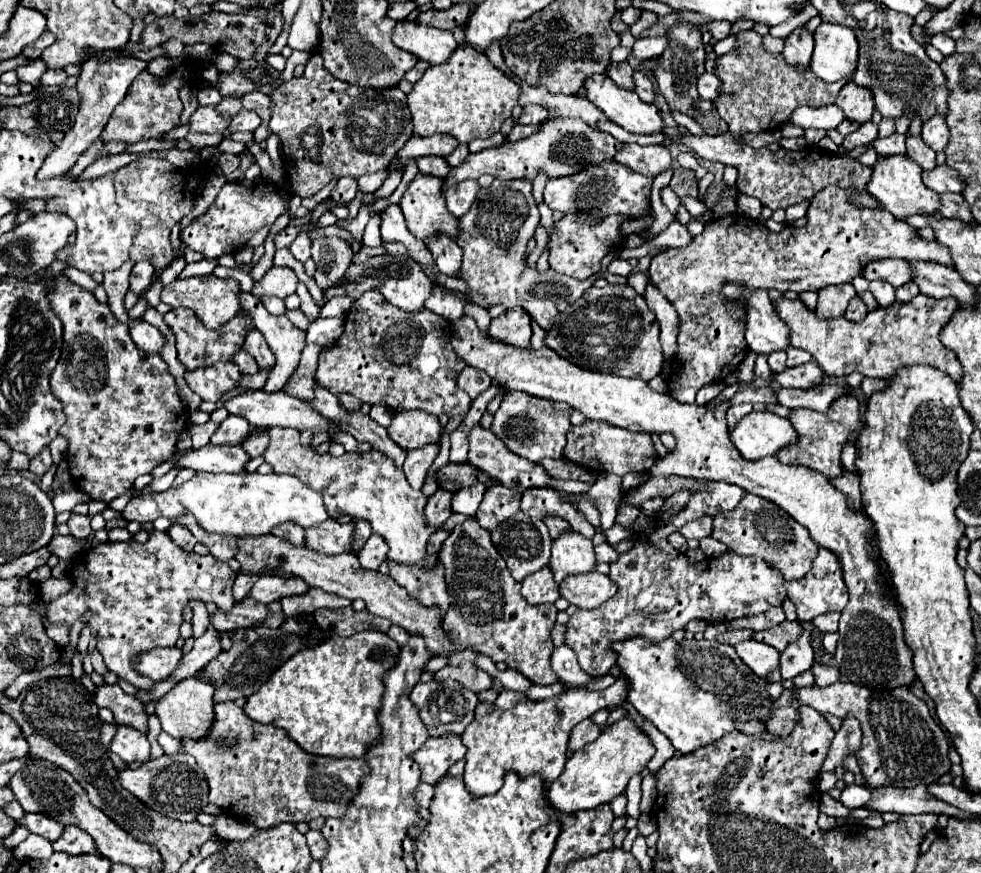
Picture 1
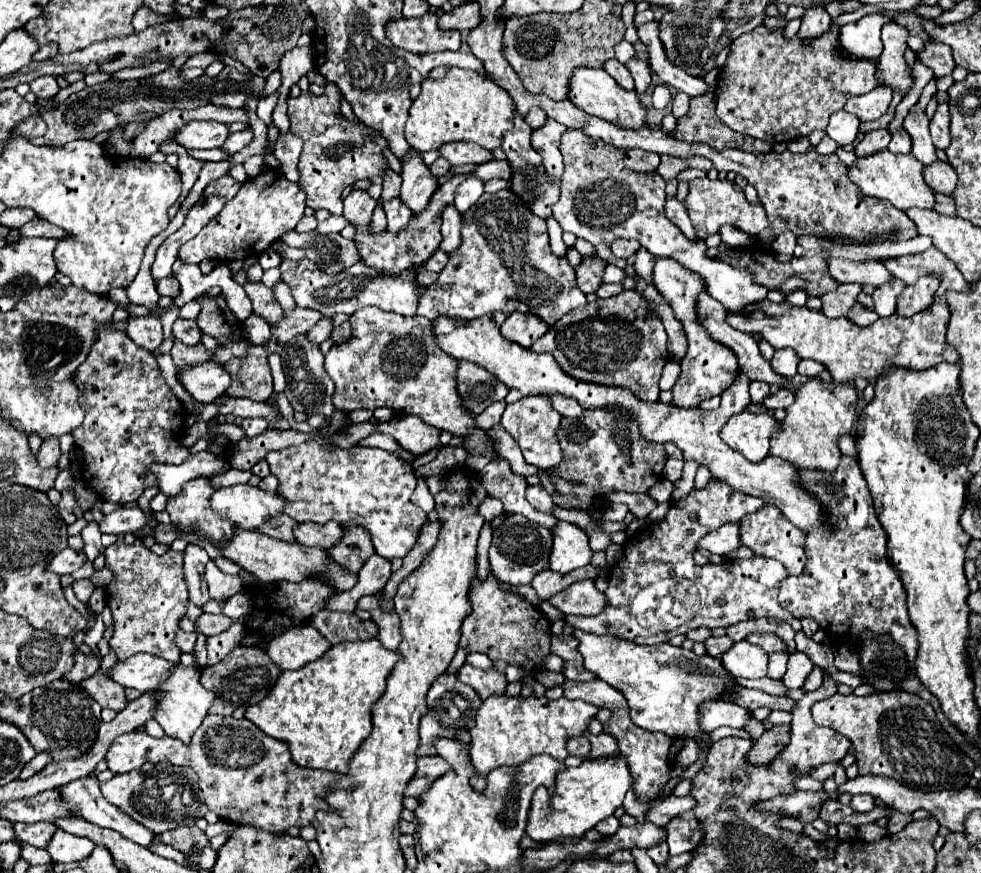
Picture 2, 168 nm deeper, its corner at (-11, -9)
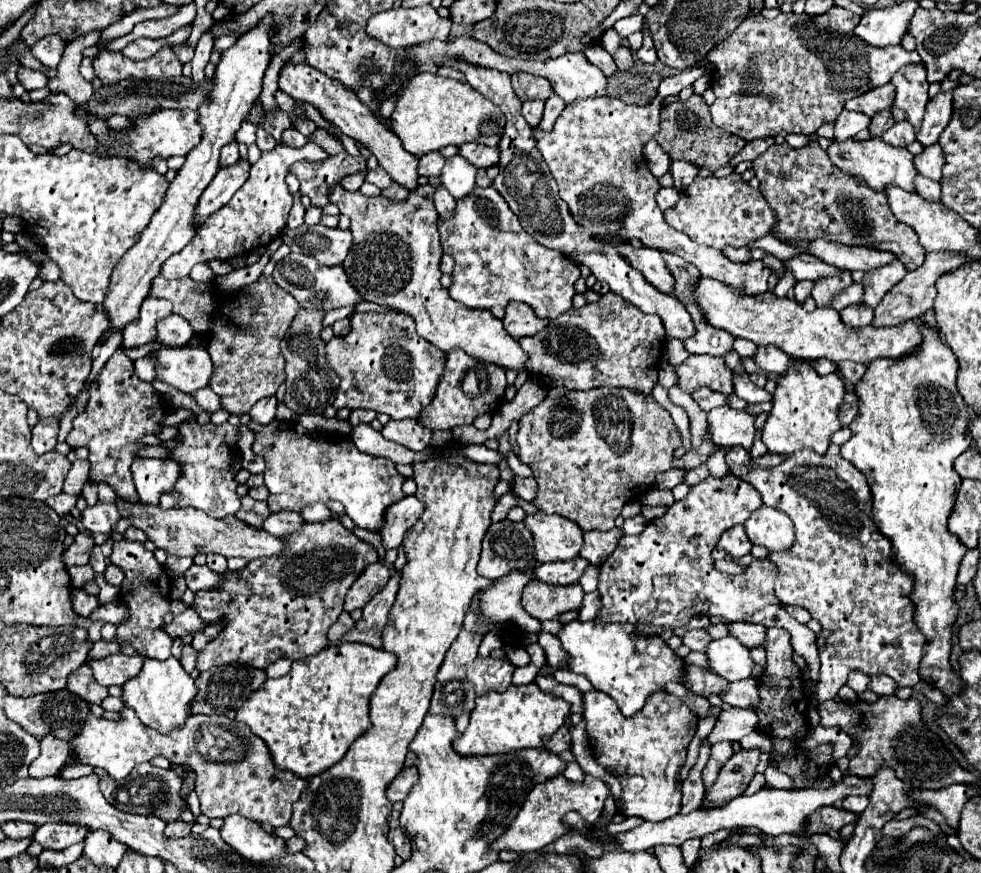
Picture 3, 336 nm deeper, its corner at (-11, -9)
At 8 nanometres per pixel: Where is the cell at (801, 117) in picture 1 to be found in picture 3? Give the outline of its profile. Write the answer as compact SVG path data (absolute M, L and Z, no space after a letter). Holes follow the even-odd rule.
M843 109L843 113L837 117L837 121L833 123L835 125L835 141L847 141L851 137L855 137L861 129L867 129L869 127L869 117L863 115L863 113L855 113L855 111L847 111Z

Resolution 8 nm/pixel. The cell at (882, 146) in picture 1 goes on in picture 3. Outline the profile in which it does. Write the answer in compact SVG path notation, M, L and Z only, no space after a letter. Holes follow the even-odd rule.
M905 121L901 123L895 123L885 135L883 135L883 141L893 145L893 147L907 147L915 141L915 131L911 125L907 125Z

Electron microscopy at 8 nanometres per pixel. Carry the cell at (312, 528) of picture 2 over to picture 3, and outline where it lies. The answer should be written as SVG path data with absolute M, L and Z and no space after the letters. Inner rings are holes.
M283 511L283 513L271 513L263 523L263 529L275 537L287 537L287 535L293 535L297 529L301 529L303 523L305 519L299 513Z

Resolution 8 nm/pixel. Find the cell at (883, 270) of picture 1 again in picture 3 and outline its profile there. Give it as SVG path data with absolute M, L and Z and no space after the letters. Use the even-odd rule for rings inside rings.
M801 255L801 257L795 257L791 261L785 261L785 267L789 267L793 271L797 281L803 281L803 279L817 281L817 279L823 279L823 277L839 275L839 271L843 271L835 265L829 265L821 259L815 259L813 255Z

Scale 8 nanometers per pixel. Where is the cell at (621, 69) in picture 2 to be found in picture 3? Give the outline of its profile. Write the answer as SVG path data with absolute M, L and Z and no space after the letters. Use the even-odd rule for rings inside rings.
M599 45L599 47L589 47L587 51L585 51L585 57L593 63L593 65L597 65L607 77L611 77L611 75L615 75L619 69L617 69L617 65L615 65L615 61L613 61L613 57Z

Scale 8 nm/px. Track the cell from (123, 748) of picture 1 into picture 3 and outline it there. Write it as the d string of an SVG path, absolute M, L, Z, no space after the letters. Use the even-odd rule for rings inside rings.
M131 709L121 711L121 721L97 719L91 715L81 733L73 737L71 745L81 763L105 769L109 777L117 781L125 779L135 765L147 763L157 755L177 765L189 765L197 775L195 793L201 801L201 813L207 817L225 819L239 813L257 823L283 827L291 821L291 805L309 785L307 779L291 775L291 771L281 771L263 739L251 733L245 723L225 715L191 715L183 731L171 731L171 735L143 725Z

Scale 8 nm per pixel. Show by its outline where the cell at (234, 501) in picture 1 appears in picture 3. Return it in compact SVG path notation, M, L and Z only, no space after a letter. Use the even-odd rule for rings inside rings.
M97 503L93 507L87 507L83 513L83 525L91 531L91 533L111 533L113 531L113 525L121 519L119 515L119 509L109 503L109 505L103 505L103 503Z

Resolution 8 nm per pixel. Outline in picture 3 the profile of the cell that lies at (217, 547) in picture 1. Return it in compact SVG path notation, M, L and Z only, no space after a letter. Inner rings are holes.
M181 423L179 443L171 453L171 459L183 463L183 475L175 489L163 495L161 509L171 507L197 507L207 515L219 519L225 515L235 515L239 511L239 497L235 493L237 481L235 473L241 469L241 449L237 447L237 429L229 423Z

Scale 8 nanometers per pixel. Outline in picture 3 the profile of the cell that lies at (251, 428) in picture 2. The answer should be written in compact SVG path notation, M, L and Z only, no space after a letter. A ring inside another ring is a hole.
M275 397L257 401L257 403L253 405L253 409L249 411L251 421L257 423L257 425L269 425L269 423L275 419L275 405L277 405L277 399L275 399Z

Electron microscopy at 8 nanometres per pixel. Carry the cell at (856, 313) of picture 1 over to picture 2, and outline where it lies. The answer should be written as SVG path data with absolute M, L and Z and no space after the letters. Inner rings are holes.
M857 303L857 307L851 307L851 311L847 313L847 317L849 317L855 325L871 325L871 323L875 323L875 321L879 319L875 311L865 309L865 307L859 305L859 303Z

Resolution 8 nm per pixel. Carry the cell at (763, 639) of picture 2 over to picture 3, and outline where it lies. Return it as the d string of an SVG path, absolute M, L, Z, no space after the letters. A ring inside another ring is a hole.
M731 623L729 631L733 637L737 637L745 647L761 647L765 643L765 627L755 623Z

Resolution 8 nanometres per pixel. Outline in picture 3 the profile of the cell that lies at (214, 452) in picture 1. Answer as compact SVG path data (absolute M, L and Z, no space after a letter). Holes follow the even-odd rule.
M135 459L131 471L141 503L157 505L159 497L175 487L183 467L173 459Z

